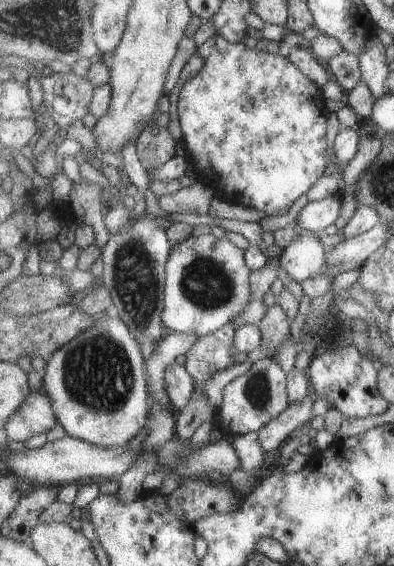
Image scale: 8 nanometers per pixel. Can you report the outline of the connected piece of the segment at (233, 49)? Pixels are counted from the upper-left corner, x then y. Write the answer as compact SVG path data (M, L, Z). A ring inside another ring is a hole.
M214 35L203 45L197 46L197 53L204 58L204 62L194 73L189 76L187 73L183 77L181 91L177 102L177 112L182 128L182 137L186 141L188 150L188 162L193 164L196 179L206 188L210 188L214 197L224 199L228 202L237 202L248 208L256 208L260 212L266 212L270 216L283 214L292 208L292 204L306 194L322 176L327 173L326 166L330 162L328 159L328 142L326 142L326 130L328 130L328 110L326 102L323 101L322 91L316 82L307 78L306 74L289 59L275 53L262 52L258 49L250 49L244 42L234 43L226 40L224 36Z

